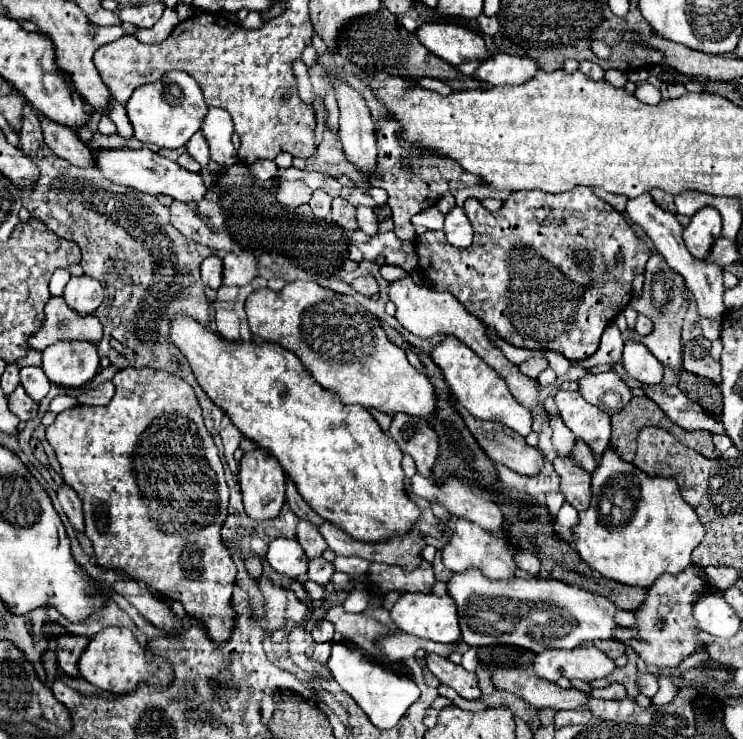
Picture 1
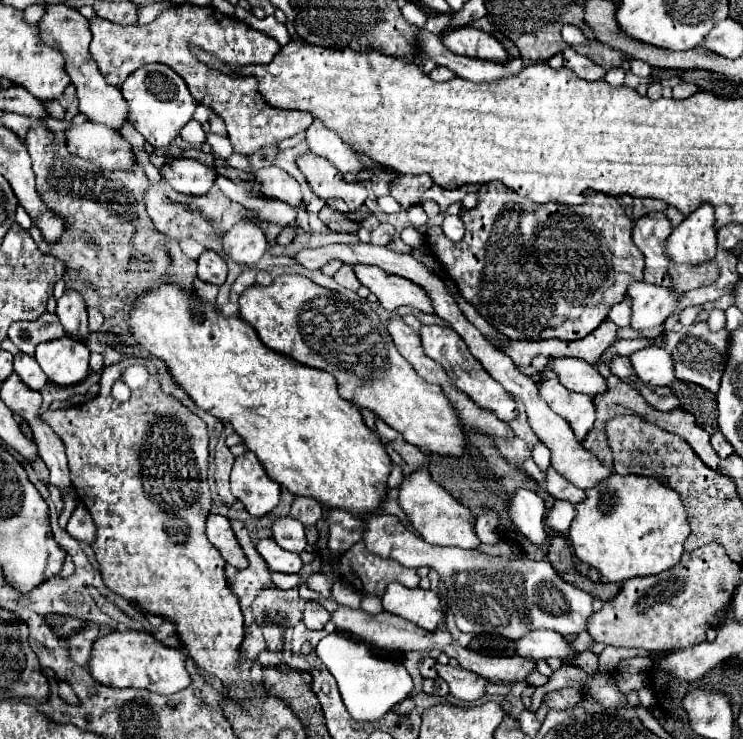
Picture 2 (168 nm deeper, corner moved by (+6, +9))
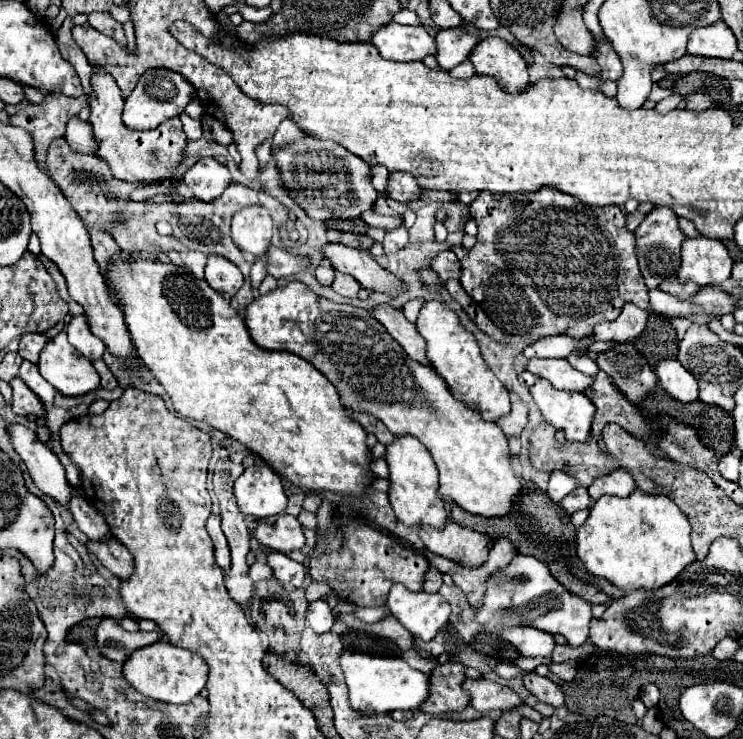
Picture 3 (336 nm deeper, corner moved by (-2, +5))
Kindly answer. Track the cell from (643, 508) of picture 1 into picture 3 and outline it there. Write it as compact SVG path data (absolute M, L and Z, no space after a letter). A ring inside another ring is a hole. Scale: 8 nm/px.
M635 489L629 497L603 495L593 503L587 521L577 531L577 555L589 573L607 579L625 593L635 589L659 589L695 561L691 549L691 523L689 517L665 495L647 495L641 489Z

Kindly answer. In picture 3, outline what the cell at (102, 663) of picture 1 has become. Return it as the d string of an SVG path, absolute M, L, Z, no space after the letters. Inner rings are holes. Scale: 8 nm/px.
M161 639L147 647L135 649L123 663L123 679L135 691L145 697L165 701L165 703L189 703L207 681L207 663L199 659L197 653L189 653L183 647L175 647L169 641Z

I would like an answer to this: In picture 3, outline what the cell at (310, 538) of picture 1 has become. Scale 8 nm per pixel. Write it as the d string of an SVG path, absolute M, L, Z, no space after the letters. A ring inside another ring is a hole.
M307 493L307 495L305 495L305 501L303 501L303 509L305 509L305 511L311 511L311 513L317 513L319 507L321 507L321 503L323 503L323 497L321 497L321 495L317 495L317 493Z

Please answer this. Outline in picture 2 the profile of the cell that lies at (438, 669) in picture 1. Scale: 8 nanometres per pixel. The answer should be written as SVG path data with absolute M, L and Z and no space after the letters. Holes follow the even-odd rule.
M435 665L439 677L443 677L451 689L451 695L455 695L461 701L477 701L485 695L487 679L463 669L463 667L451 667L451 665Z

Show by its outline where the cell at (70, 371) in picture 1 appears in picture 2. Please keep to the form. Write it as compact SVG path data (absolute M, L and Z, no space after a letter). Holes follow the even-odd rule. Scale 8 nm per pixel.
M71 337L41 343L35 349L35 359L49 381L59 387L81 383L89 375L89 349Z

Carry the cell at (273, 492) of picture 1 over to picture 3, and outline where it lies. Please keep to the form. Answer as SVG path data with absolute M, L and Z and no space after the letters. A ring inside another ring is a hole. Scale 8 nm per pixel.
M267 463L261 467L247 467L235 481L233 491L243 515L267 519L283 513L287 507L281 477Z

